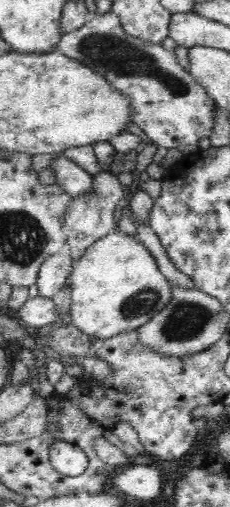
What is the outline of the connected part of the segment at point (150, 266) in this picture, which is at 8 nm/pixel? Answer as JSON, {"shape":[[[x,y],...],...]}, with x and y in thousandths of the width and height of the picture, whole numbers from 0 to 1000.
{"shape":[[[500,452],[374,491],[374,497],[317,521],[317,535],[291,556],[309,568],[309,637],[400,667],[465,669],[561,651],[596,649],[748,592],[752,568],[700,538],[683,513],[661,499],[591,473],[583,465]]]}

